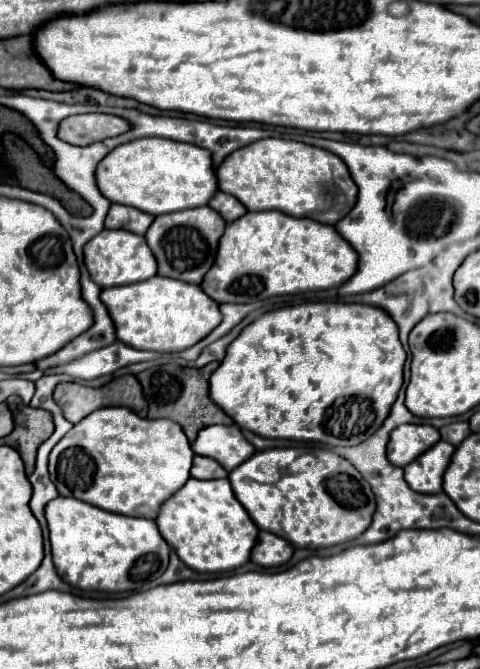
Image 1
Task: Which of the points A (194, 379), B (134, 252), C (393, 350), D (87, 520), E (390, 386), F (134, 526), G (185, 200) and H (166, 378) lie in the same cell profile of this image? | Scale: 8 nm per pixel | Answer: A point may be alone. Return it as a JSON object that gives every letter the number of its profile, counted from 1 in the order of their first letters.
{"A":1,"B":2,"C":3,"D":4,"E":3,"F":4,"G":5,"H":1}

